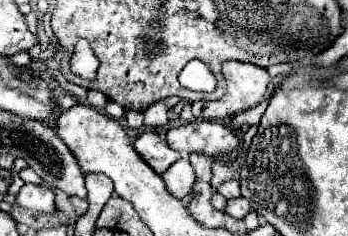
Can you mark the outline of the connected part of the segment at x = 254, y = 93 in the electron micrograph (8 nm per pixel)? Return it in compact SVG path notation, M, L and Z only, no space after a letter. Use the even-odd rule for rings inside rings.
M224 61L222 63L222 75L226 79L226 93L222 99L216 101L194 101L190 103L190 111L196 119L206 119L206 121L216 121L216 119L230 119L254 105L258 105L270 85L270 75L264 67L258 67L254 63L244 63L244 61Z

